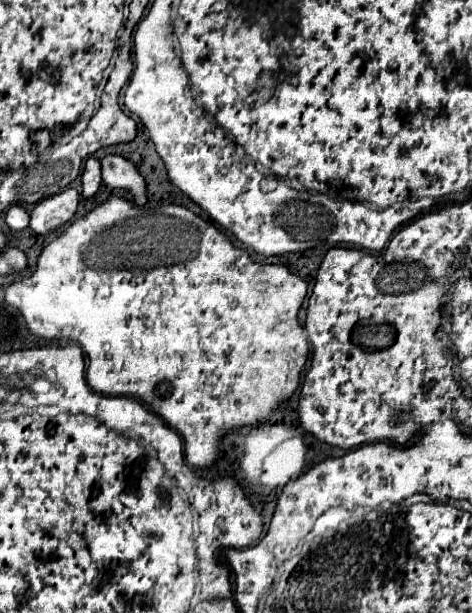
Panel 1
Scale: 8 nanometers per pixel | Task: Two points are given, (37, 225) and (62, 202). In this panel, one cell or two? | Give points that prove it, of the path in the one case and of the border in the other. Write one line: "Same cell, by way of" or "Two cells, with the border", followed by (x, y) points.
Same cell, by way of (54, 205)

